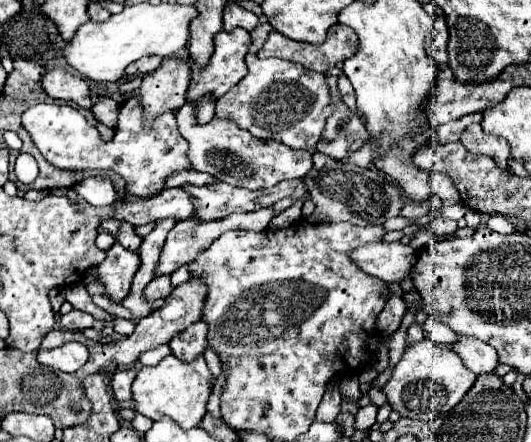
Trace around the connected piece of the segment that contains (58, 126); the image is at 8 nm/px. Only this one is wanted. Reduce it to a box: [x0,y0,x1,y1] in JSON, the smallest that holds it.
[23,96,187,198]

